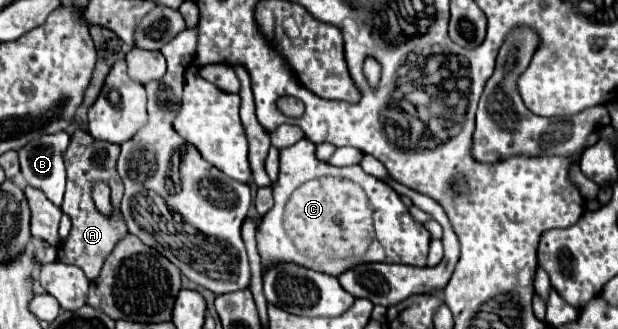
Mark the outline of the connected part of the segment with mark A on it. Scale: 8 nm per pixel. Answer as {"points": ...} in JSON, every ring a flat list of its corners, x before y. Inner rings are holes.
{"points":[[78,129,72,135,70,147,66,151,66,193,64,193,64,201,62,201,62,213,70,217,72,221,72,229,68,239,62,243,62,255,66,263,80,267,86,277,90,281,94,281,98,277,98,273,102,271,102,265,106,261,106,257,110,255,110,251,114,249,114,245,128,233,128,227,124,223,122,211,120,211,120,203,122,203,122,179,118,179,116,173,116,159,120,155,120,145,114,143,106,143,106,141,98,141,94,139,90,133],[104,181,110,187,110,201,112,201,112,213,110,215,102,215,96,209,96,203,92,199,92,187,94,183]]}

